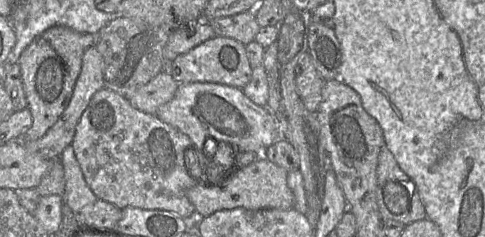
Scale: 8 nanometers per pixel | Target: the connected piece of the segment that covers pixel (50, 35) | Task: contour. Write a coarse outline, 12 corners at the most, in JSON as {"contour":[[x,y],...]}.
{"contour":[[53,26],[18,65],[40,139],[72,98],[97,34]]}

